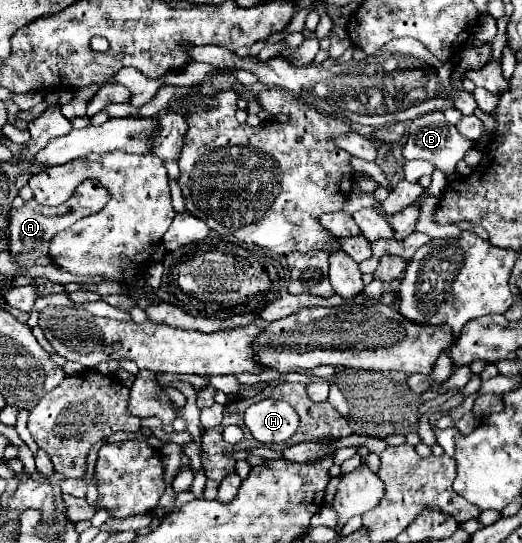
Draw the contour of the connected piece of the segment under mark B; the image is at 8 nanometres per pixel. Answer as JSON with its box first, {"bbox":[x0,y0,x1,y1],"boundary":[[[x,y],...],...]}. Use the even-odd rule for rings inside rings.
{"bbox":[402,112,474,174],"boundary":[[[430,112],[424,114],[416,120],[410,122],[408,126],[408,140],[406,146],[402,150],[402,156],[406,160],[428,160],[434,164],[436,170],[444,172],[444,174],[454,174],[456,172],[456,164],[466,156],[468,150],[474,148],[474,142],[464,138],[456,126],[448,124],[442,112]]]}

